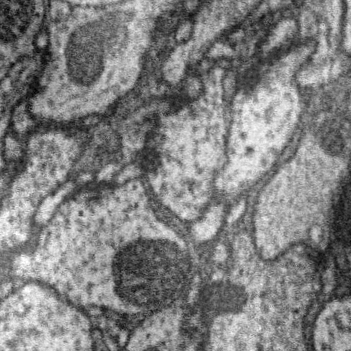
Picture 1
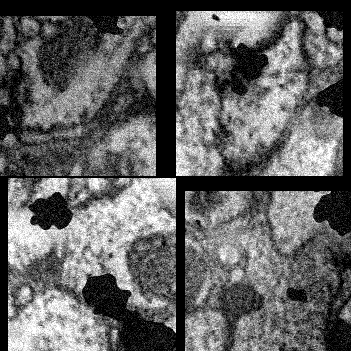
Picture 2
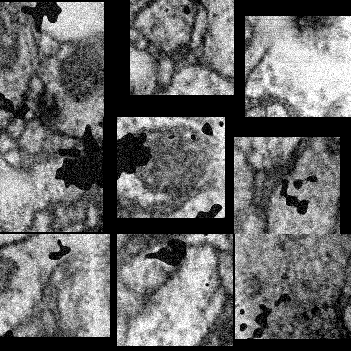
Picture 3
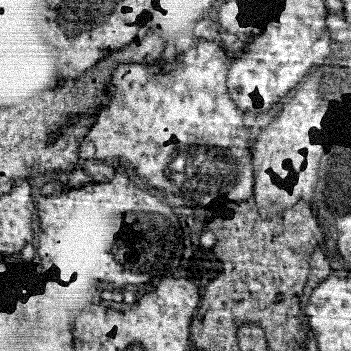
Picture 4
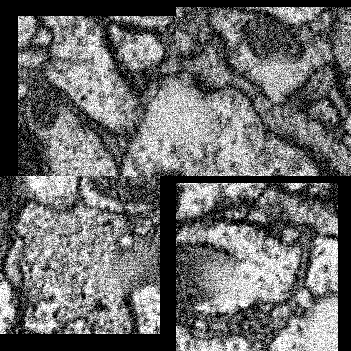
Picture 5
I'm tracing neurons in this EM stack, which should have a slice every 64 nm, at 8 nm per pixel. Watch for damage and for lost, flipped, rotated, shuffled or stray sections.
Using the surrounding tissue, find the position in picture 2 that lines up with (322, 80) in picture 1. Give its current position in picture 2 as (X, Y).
(309, 72)

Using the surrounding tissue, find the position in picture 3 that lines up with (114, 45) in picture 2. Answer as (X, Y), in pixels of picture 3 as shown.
(25, 279)

